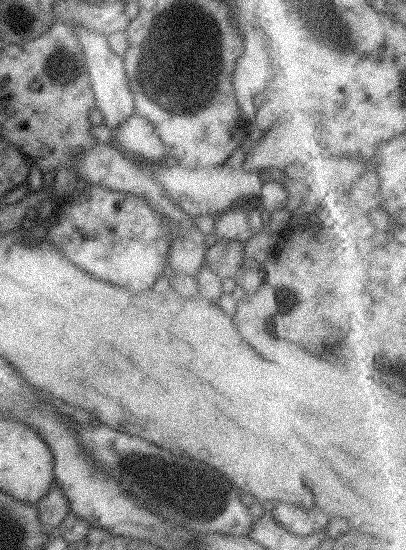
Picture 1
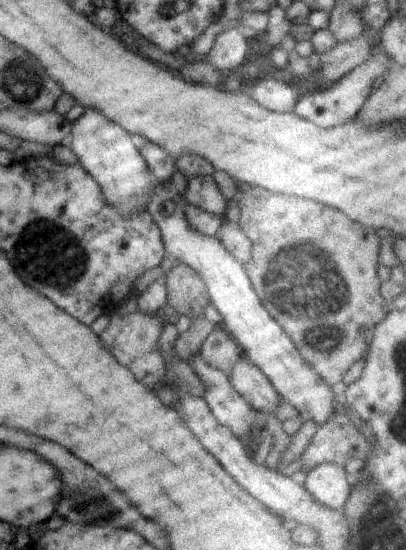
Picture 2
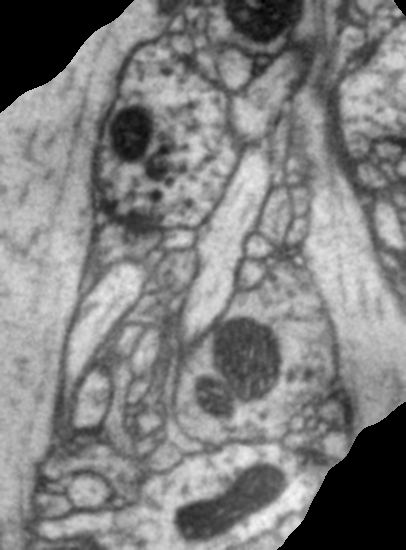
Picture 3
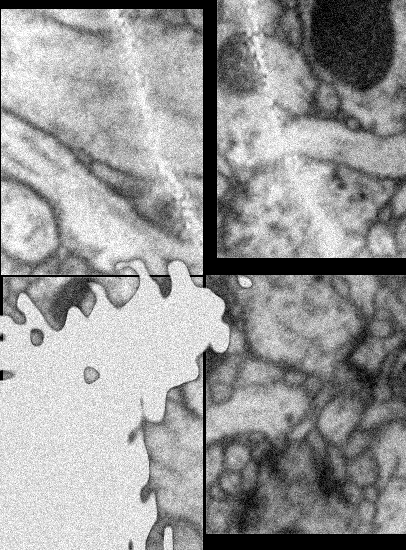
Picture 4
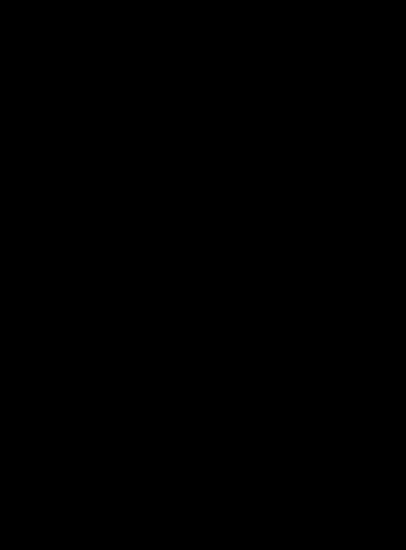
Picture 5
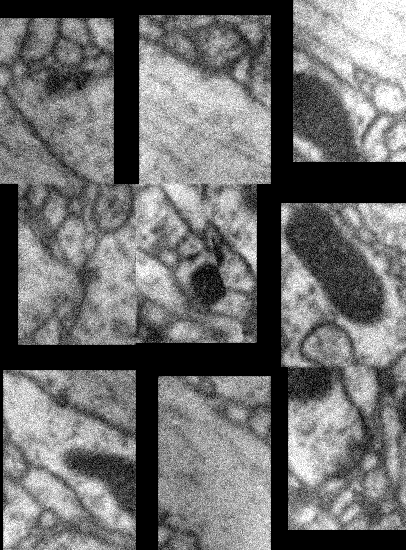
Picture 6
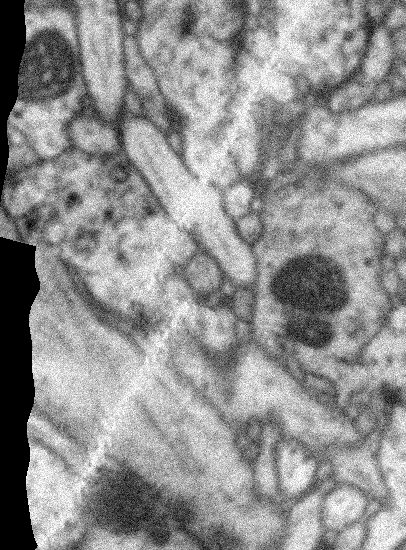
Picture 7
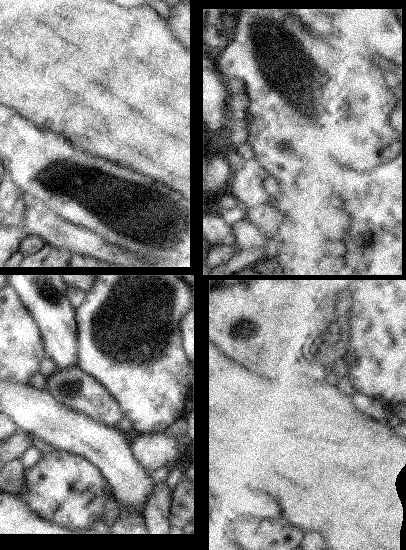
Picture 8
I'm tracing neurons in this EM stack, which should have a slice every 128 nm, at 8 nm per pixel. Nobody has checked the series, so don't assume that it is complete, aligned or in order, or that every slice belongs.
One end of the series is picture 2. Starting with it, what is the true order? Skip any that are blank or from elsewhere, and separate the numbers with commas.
2, 3, 7, 4, 1, 8, 6

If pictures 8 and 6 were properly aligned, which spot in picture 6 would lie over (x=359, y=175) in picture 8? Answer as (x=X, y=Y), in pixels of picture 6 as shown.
(x=372, y=364)

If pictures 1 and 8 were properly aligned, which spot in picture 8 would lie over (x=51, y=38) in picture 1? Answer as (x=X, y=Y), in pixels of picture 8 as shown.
(x=7, y=295)

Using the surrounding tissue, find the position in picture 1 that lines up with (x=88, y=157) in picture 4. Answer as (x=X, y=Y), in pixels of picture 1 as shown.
(x=95, y=416)

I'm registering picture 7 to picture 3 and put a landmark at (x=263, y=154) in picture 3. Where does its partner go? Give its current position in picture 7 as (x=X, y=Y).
(x=158, y=157)

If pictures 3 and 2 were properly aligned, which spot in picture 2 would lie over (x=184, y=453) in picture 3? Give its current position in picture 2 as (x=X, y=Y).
(x=338, y=393)

